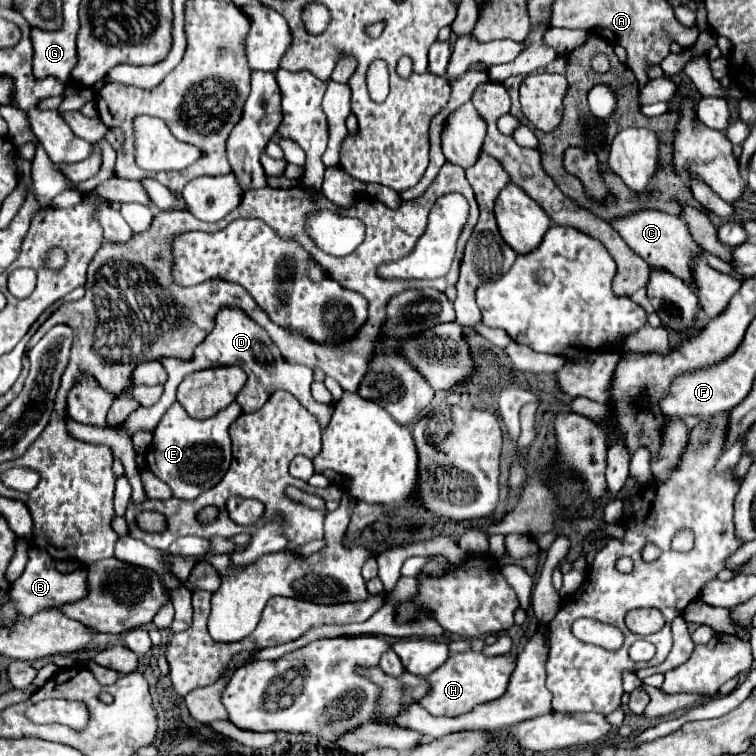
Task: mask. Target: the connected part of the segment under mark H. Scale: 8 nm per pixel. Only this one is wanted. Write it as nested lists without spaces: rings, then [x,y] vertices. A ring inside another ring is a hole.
[[[472,650],[462,654],[452,654],[438,670],[434,670],[428,676],[432,690],[426,698],[420,700],[420,704],[432,716],[462,716],[478,704],[498,700],[498,696],[506,692],[506,684],[510,682],[510,672],[514,672],[514,660],[516,658],[512,654],[488,658],[482,652],[472,652]]]

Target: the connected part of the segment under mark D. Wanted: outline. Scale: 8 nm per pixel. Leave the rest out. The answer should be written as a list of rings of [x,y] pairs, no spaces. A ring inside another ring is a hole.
[[[224,306],[224,308],[218,310],[218,316],[216,316],[214,322],[216,322],[214,330],[210,332],[210,336],[206,336],[206,340],[202,340],[202,344],[198,344],[198,348],[194,348],[194,356],[190,360],[168,358],[168,356],[160,358],[160,364],[168,372],[164,394],[162,394],[162,398],[152,408],[138,408],[138,410],[134,410],[131,413],[121,425],[123,428],[126,428],[128,434],[134,434],[138,430],[150,430],[152,432],[152,428],[160,422],[162,414],[176,400],[176,388],[184,380],[184,376],[188,376],[190,372],[196,372],[196,370],[210,368],[210,366],[228,366],[228,364],[238,364],[248,374],[248,382],[240,390],[240,394],[236,398],[236,402],[242,406],[244,412],[260,410],[274,390],[290,390],[290,394],[294,394],[298,398],[298,402],[302,406],[306,406],[308,412],[330,416],[332,406],[316,402],[312,398],[312,394],[310,394],[312,370],[308,366],[300,366],[300,364],[288,366],[286,360],[282,360],[282,354],[278,352],[278,346],[270,340],[268,332],[260,324],[254,324],[254,320],[250,320],[250,316],[246,312],[240,312],[240,308]]]

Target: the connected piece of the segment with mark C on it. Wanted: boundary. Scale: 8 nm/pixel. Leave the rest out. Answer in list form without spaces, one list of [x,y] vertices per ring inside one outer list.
[[[636,210],[622,218],[614,218],[612,226],[626,240],[626,244],[638,256],[642,256],[652,268],[664,268],[682,280],[692,280],[690,266],[692,266],[692,258],[698,256],[700,248],[698,248],[698,244],[694,244],[692,236],[680,216],[670,216],[660,210]]]

